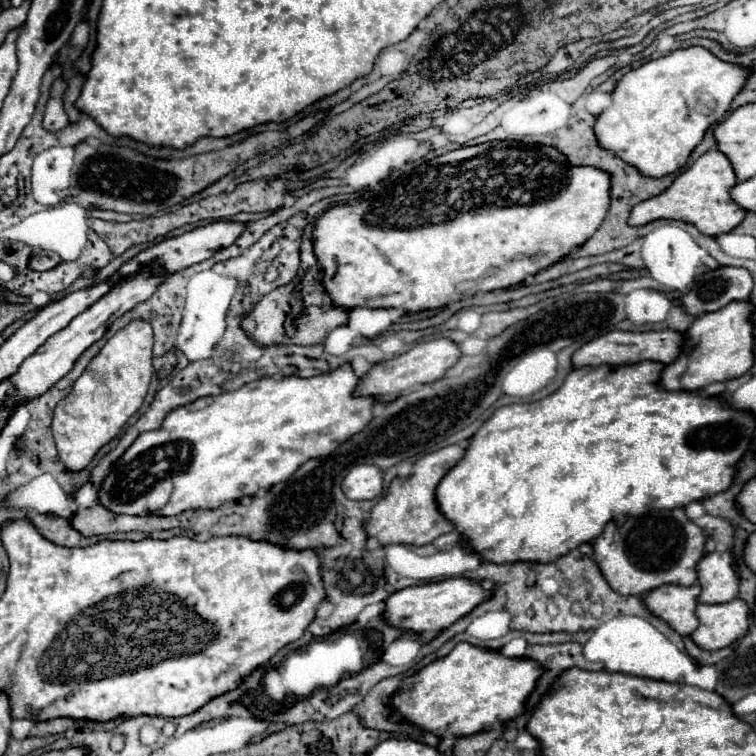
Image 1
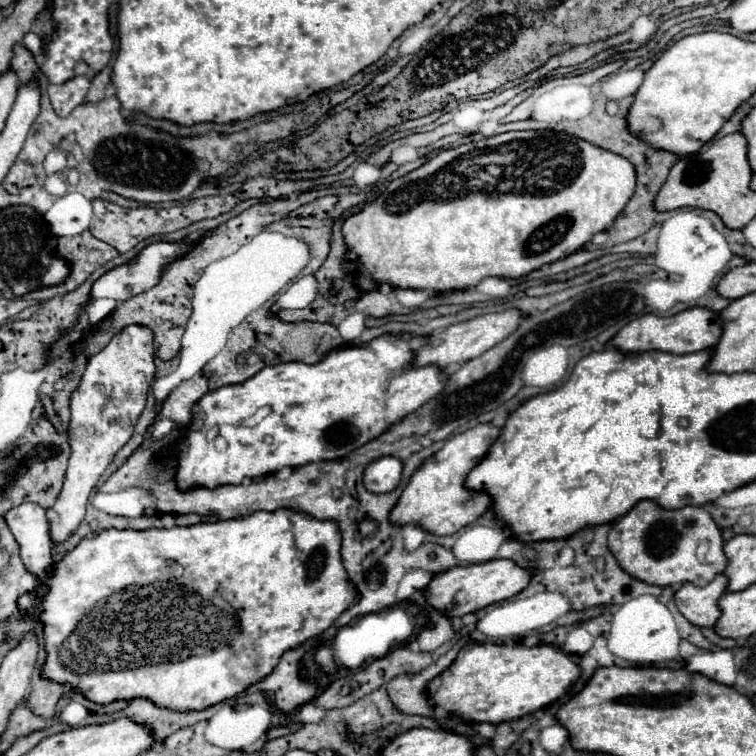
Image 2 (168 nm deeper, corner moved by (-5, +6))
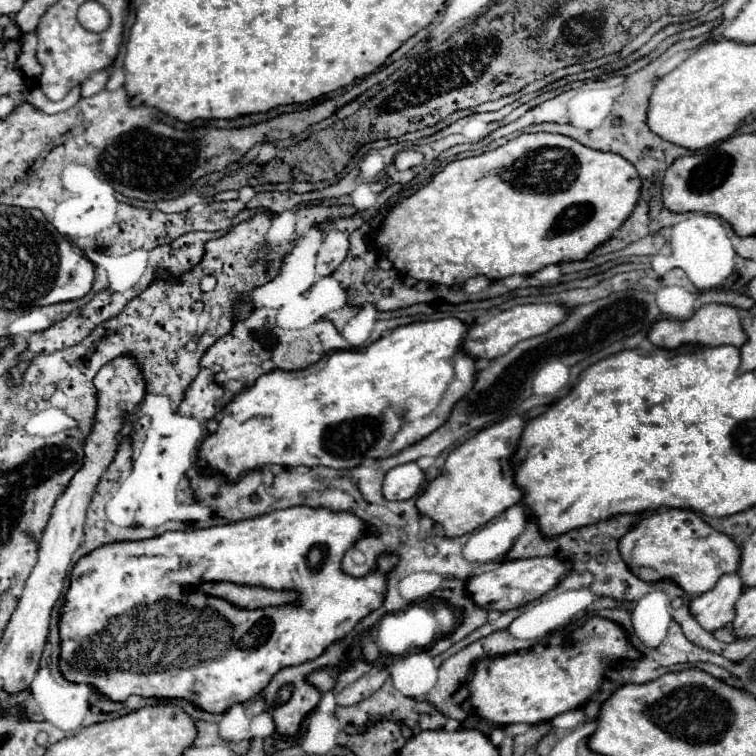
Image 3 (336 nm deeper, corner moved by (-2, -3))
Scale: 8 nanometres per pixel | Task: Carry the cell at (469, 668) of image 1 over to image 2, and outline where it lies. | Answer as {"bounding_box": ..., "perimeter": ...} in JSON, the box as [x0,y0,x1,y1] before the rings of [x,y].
{"bounding_box":[432,642,578,724],"perimeter":[[[470,642],[458,652],[454,664],[450,664],[448,686],[442,686],[432,700],[450,716],[460,720],[500,724],[532,714],[554,702],[578,676],[578,658],[566,654],[558,646],[538,644],[532,648],[522,648],[520,644]]]}

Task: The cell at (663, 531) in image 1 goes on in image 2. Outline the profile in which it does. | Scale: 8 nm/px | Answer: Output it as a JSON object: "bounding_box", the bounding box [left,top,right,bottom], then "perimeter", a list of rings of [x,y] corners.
{"bounding_box":[608,500,726,586],"perimeter":[[[642,500],[612,524],[608,548],[624,572],[656,586],[678,586],[684,582],[706,586],[726,568],[720,528],[702,506],[666,510],[652,500]]]}

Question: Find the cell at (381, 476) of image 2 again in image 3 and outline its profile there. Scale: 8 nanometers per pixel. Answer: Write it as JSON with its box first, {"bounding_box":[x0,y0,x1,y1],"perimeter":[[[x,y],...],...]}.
{"bounding_box":[383,463,425,501],"perimeter":[[[405,463],[387,471],[383,481],[383,495],[389,501],[405,501],[419,493],[425,483],[425,471],[417,463]]]}

